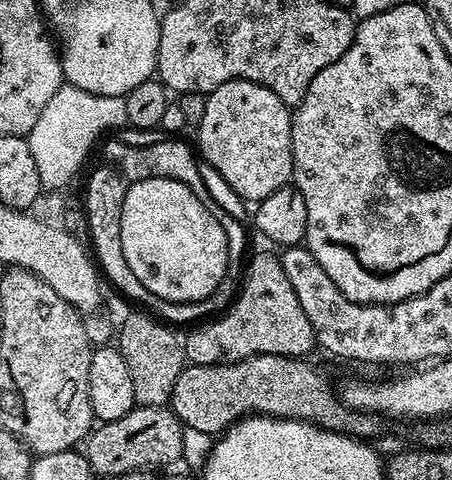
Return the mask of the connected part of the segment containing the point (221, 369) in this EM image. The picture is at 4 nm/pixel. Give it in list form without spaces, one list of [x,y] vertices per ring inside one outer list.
[[[263,354],[252,356],[246,360],[237,360],[234,364],[189,364],[179,374],[179,382],[175,382],[175,390],[171,407],[173,413],[181,419],[186,428],[205,431],[207,435],[216,437],[225,429],[243,420],[247,416],[278,416],[280,420],[306,420],[309,424],[317,424],[321,428],[330,428],[333,432],[344,432],[358,438],[373,438],[378,435],[378,417],[352,411],[341,403],[338,393],[329,385],[329,380],[317,368],[305,364],[304,359],[291,356]]]

